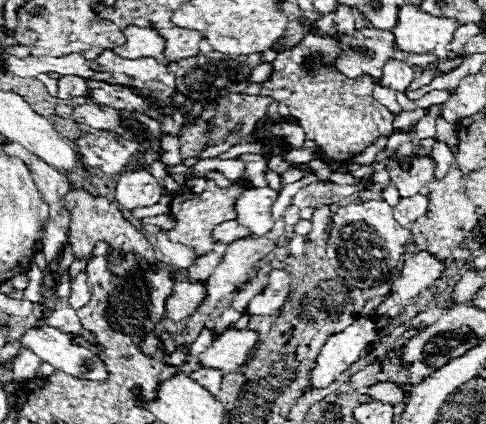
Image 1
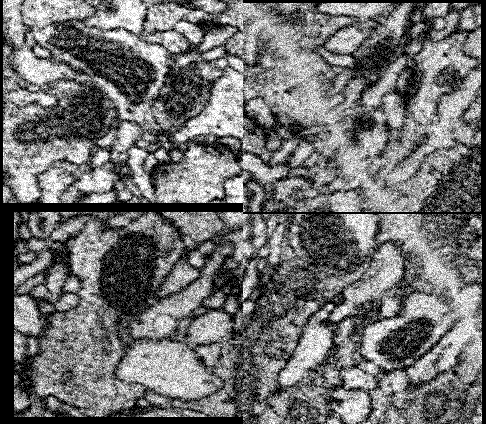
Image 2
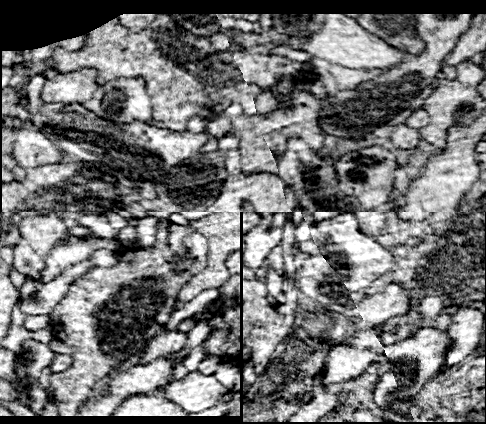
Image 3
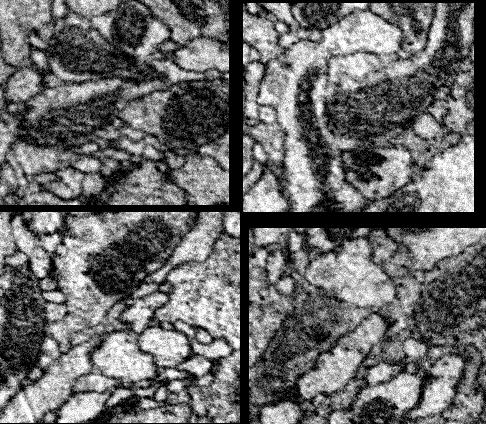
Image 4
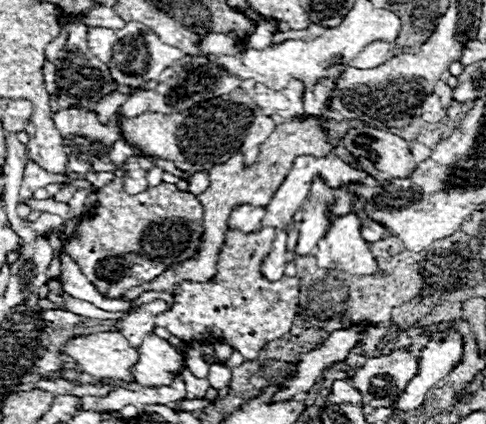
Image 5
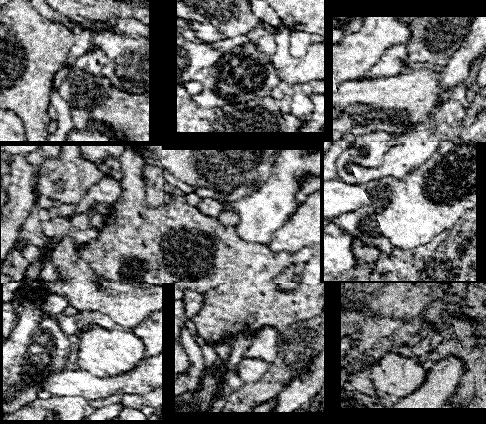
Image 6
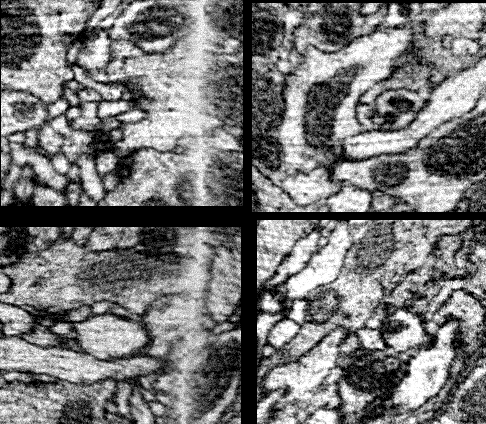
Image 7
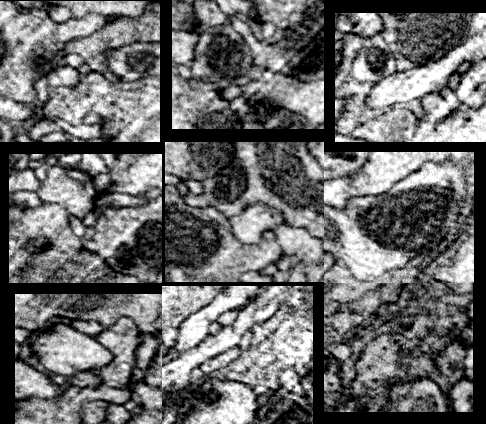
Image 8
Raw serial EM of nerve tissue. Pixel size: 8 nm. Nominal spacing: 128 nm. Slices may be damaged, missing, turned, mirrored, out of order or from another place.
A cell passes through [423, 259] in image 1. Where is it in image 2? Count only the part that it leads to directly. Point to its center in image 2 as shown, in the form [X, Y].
[387, 270]

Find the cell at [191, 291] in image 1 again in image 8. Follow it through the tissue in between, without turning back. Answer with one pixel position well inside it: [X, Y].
[124, 339]

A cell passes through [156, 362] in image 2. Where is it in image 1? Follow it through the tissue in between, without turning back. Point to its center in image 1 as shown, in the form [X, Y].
[186, 407]

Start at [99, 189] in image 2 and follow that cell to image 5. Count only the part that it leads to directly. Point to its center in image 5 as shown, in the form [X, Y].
[16, 341]

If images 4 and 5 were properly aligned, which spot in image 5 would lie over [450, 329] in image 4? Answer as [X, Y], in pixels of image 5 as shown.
[455, 290]

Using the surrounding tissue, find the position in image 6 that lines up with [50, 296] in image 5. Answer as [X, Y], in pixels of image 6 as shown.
[80, 300]

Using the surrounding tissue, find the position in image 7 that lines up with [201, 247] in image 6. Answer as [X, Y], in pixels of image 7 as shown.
[220, 178]

